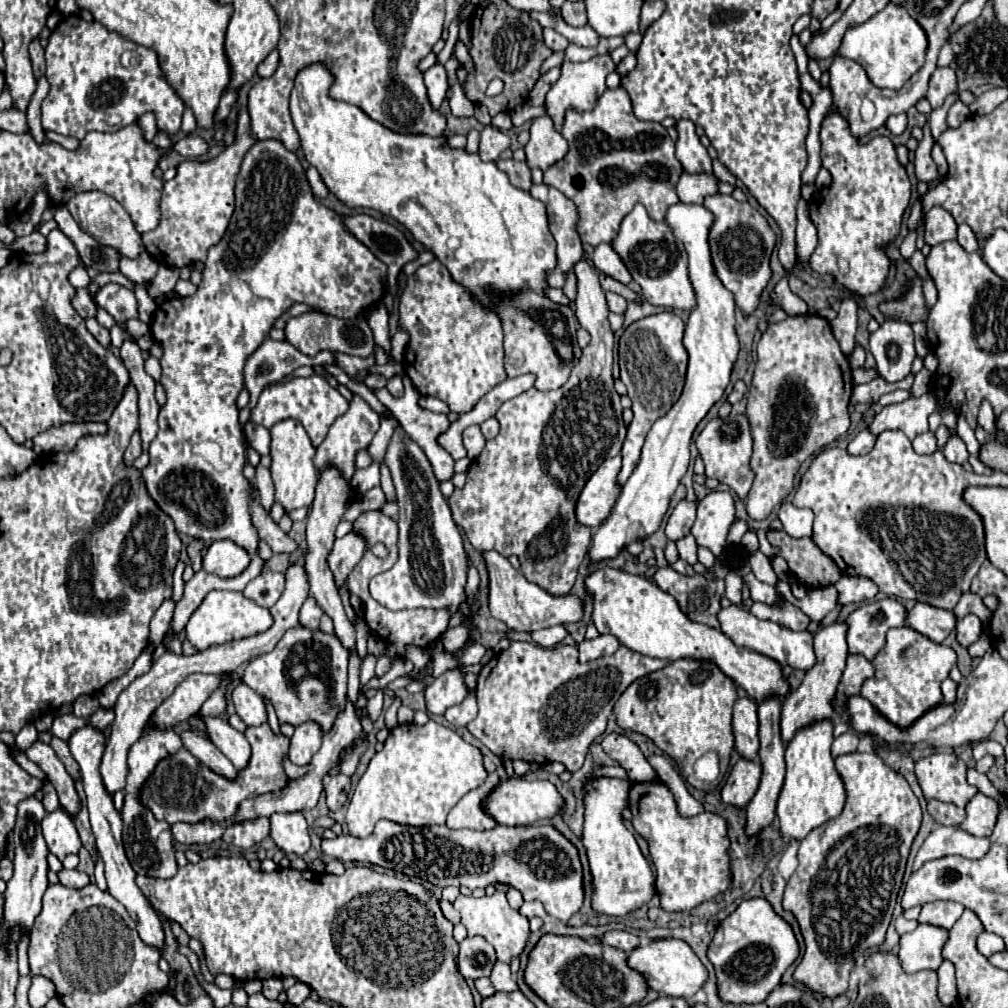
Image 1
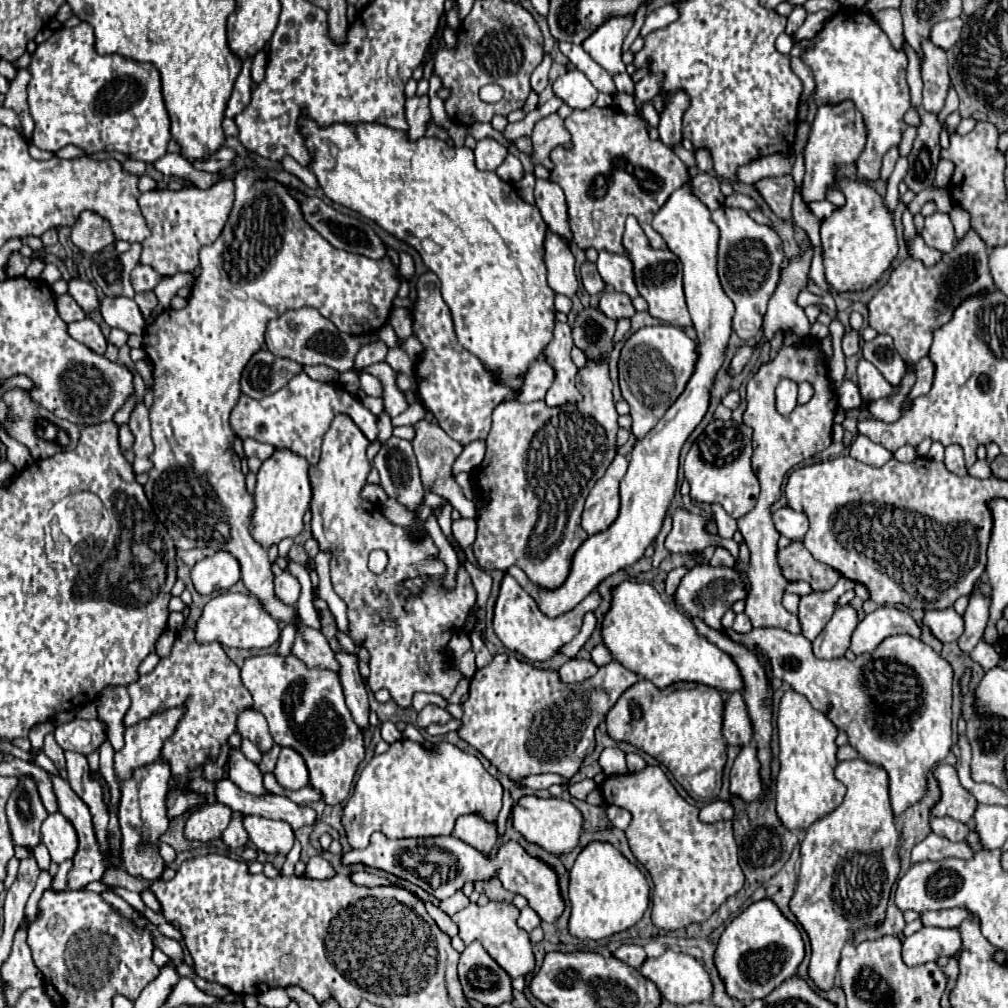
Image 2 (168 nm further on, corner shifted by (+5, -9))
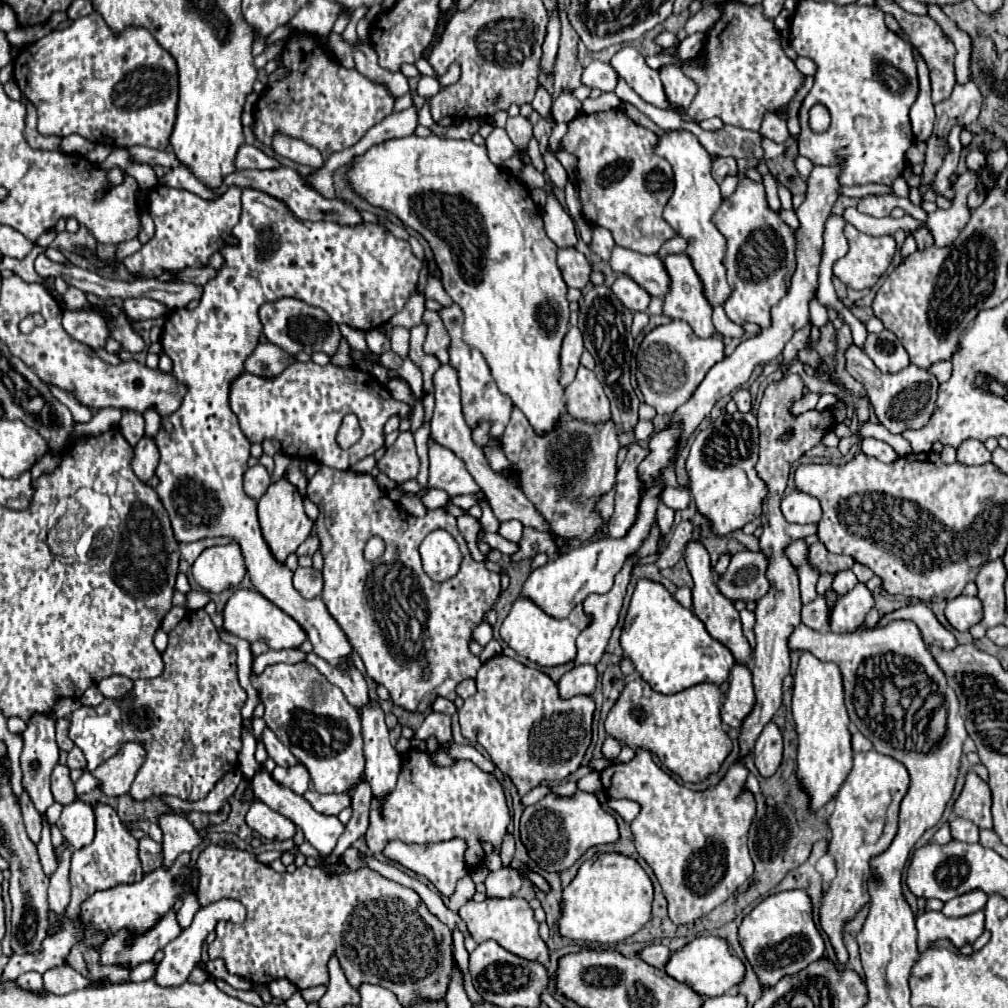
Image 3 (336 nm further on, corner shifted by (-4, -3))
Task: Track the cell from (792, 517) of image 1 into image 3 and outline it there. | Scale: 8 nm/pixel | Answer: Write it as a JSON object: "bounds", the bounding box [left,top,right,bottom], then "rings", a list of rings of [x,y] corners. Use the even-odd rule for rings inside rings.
{"bounds":[782,489,822,523],"rings":[[[794,489],[790,495],[782,497],[782,513],[790,523],[818,523],[822,517],[822,509],[816,497]]]}

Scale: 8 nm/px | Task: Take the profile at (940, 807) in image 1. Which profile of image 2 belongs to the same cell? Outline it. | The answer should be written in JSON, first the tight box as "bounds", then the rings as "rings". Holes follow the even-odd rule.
{"bounds":[929,817,969,841],"rings":[[[931,817],[929,827],[933,833],[947,837],[949,841],[963,841],[969,835],[969,825],[951,817]]]}

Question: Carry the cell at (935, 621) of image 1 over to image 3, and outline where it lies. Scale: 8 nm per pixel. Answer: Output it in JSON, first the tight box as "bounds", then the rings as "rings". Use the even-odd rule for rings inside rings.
{"bounds":[946,595,982,631],"rings":[[[960,595],[952,599],[946,607],[946,619],[958,631],[968,631],[982,619],[982,601],[978,597]]]}

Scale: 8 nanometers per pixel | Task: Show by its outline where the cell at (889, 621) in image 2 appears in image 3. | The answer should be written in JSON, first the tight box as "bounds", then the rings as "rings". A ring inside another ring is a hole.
{"bounds":[880,603,958,651],"rings":[[[916,603],[916,605],[902,607],[898,611],[892,611],[892,613],[884,615],[880,623],[888,623],[890,619],[906,619],[906,621],[916,623],[916,627],[920,629],[922,639],[928,645],[938,645],[938,647],[942,647],[946,651],[950,651],[950,649],[954,649],[958,645],[956,637],[948,629],[942,627],[942,623],[934,617],[934,613],[924,603]]]}

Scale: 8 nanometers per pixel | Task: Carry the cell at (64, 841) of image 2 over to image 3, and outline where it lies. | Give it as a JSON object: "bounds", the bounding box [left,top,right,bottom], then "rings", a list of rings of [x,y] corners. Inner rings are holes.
{"bounds":[58,799,94,849],"rings":[[[82,799],[66,805],[58,819],[58,827],[64,835],[64,841],[72,849],[82,849],[94,839],[94,805]]]}

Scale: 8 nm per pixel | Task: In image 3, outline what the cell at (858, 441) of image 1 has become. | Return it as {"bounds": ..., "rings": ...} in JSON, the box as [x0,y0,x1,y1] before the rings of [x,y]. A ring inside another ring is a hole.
{"bounds":[862,437,898,463],"rings":[[[864,437],[864,441],[862,441],[862,453],[870,455],[870,457],[876,457],[882,463],[892,463],[892,461],[898,459],[896,451],[888,443],[878,441],[874,437]]]}

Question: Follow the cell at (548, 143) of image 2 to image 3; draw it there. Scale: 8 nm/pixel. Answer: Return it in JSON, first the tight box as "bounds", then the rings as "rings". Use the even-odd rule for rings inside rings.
{"bounds":[552,89,582,123],"rings":[[[562,89],[560,95],[554,99],[552,115],[558,123],[572,121],[574,117],[580,115],[580,111],[582,111],[582,101],[572,93],[572,89]]]}

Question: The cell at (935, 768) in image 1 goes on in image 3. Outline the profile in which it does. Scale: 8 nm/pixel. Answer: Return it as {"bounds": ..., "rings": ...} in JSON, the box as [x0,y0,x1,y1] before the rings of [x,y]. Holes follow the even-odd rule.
{"bounds":[954,773,992,829],"rings":[[[976,773],[966,775],[966,785],[954,803],[954,813],[974,821],[980,829],[992,829],[990,787]]]}

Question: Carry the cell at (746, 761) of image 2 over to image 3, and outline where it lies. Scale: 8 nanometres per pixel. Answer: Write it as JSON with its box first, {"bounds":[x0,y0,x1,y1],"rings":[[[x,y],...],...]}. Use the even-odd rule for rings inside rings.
{"bounds":[754,721,784,777],"rings":[[[770,721],[756,739],[756,747],[754,747],[754,763],[762,777],[774,775],[774,771],[780,767],[782,751],[784,751],[782,731],[774,721]]]}

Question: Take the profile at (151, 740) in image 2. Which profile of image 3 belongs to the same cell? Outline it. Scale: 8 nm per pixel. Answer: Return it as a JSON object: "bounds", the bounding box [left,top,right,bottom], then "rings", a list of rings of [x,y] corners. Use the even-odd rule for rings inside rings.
{"bounds":[90,743,146,797],"rings":[[[126,743],[126,747],[122,747],[122,751],[114,755],[114,759],[108,759],[106,763],[90,771],[98,779],[98,789],[108,797],[128,793],[130,783],[134,781],[134,775],[142,765],[142,755],[146,755],[146,751],[142,751],[138,743]]]}

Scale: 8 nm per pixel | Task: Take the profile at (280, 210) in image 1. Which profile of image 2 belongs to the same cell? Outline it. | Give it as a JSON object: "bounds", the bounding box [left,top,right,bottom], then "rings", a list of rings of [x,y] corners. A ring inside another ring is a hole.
{"bounds":[143,167,399,623],"rings":[[[249,167],[237,171],[235,203],[227,225],[211,247],[201,249],[199,259],[201,275],[193,283],[193,293],[189,295],[187,307],[181,311],[165,309],[151,325],[145,327],[143,335],[143,351],[155,369],[155,401],[149,409],[155,451],[151,457],[153,469],[149,471],[149,481],[145,483],[145,495],[151,501],[159,521],[169,529],[177,549],[213,547],[215,551],[229,551],[241,565],[241,579],[245,587],[259,597],[269,615],[293,623],[295,607],[281,605],[281,601],[273,597],[273,573],[267,551],[257,545],[251,535],[255,497],[245,487],[241,461],[233,451],[235,435],[229,425],[231,409],[241,395],[239,379],[253,353],[261,349],[267,323],[273,317],[281,317],[291,309],[313,307],[345,333],[377,333],[389,319],[399,281],[389,257],[385,257],[385,261],[373,261],[369,257],[335,249],[305,221],[299,201],[285,185]]]}

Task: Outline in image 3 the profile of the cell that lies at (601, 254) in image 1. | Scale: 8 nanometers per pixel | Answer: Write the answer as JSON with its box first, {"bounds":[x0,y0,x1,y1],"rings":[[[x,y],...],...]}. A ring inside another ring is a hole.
{"bounds":[610,247,670,299],"rings":[[[614,247],[610,265],[616,273],[630,275],[638,285],[658,299],[664,299],[670,293],[670,275],[658,255],[642,255],[624,247]]]}

